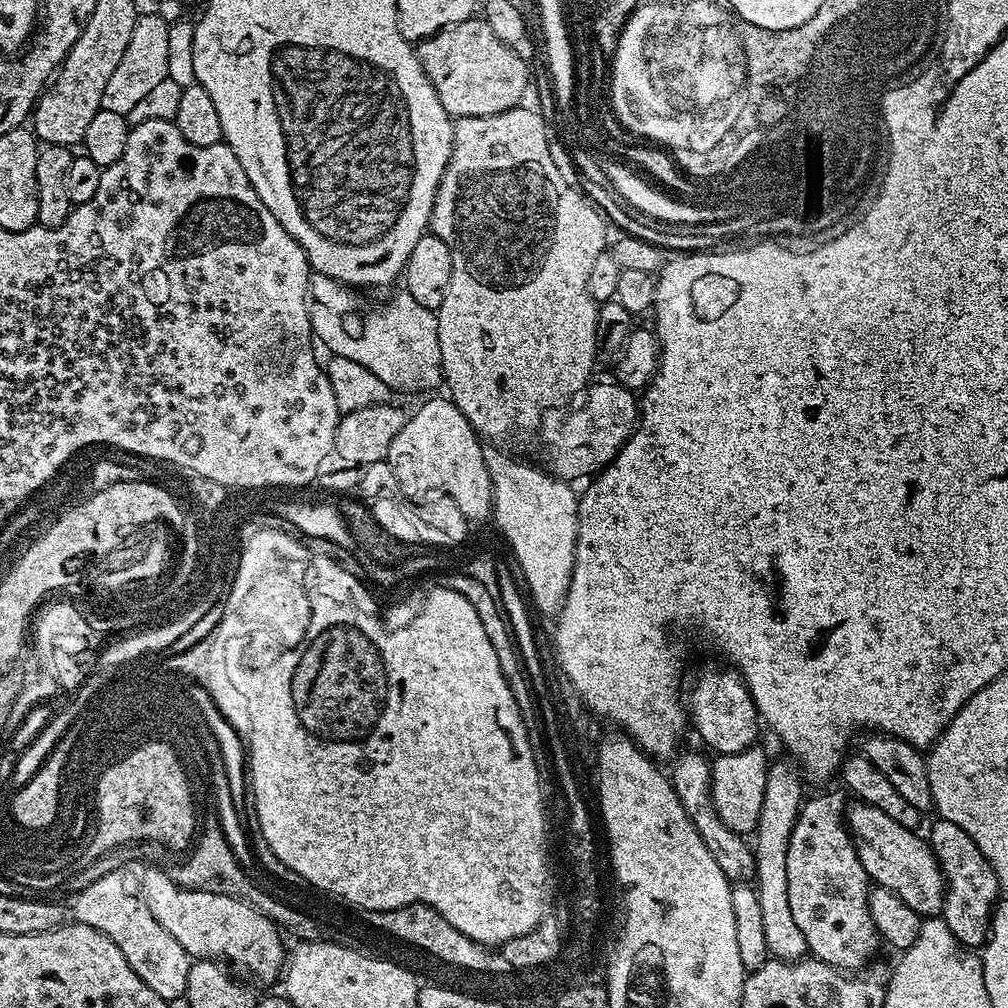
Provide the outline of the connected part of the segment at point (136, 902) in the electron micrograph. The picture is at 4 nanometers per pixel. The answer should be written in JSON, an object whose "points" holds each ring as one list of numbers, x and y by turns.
{"points":[[128,866,115,867,112,872,98,878,90,886,75,893,70,908,70,916,75,923,85,924,110,938,122,954,126,954,126,962,130,962,130,970,154,990,163,1000,175,1002,188,991,188,975,193,961,186,950,178,946,178,942,167,930,162,930,150,914,150,906,146,906,142,891,142,876]]}

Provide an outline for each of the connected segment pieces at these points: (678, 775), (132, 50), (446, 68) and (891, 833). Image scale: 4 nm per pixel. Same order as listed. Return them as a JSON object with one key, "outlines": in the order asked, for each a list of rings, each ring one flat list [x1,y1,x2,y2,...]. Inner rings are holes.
{"outlines":[[[683,752,675,759,675,766,673,772,670,772,670,779,672,781,672,785,675,788,675,791,677,793,677,796,680,798,688,816,691,818,691,820,694,822,695,829,698,830,699,836,703,840,703,844,706,846,708,850,710,850,711,857,714,858,716,863,719,866,719,869,722,870,724,874,726,874,728,880,733,883,741,883,743,880,750,880,753,879,756,875,756,857,755,857,755,851,753,850,753,847,748,843,746,844,745,840,747,840,741,833,734,832,730,830,728,826,718,816,718,812,714,810,713,806,713,798,712,798,712,773,711,773,711,763,709,762,708,758,704,758,702,755,696,753,696,752,686,752,683,754]],[[157,12,141,13,137,17,130,45,126,48,126,53,123,54,122,60,103,90,100,109,128,115,130,110,133,110,150,91,168,78,169,30,170,24]],[[483,18,458,22,418,44,420,65,453,118,502,114,523,101,520,99,528,88,528,64,516,52,513,45,494,34]],[[856,802,853,808,851,805,847,809,846,827,873,885,898,894,898,898,922,918,935,917,943,909,944,875,923,835,894,822,884,810,863,802]]]}

